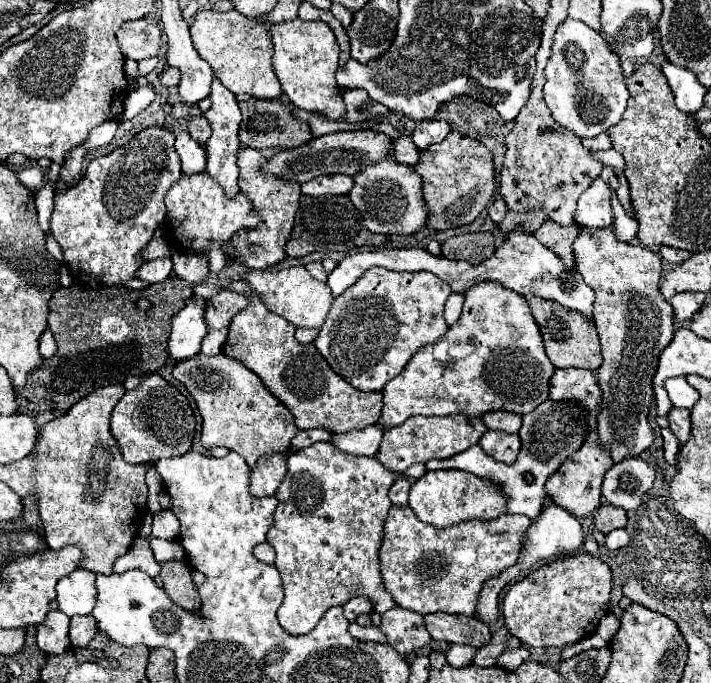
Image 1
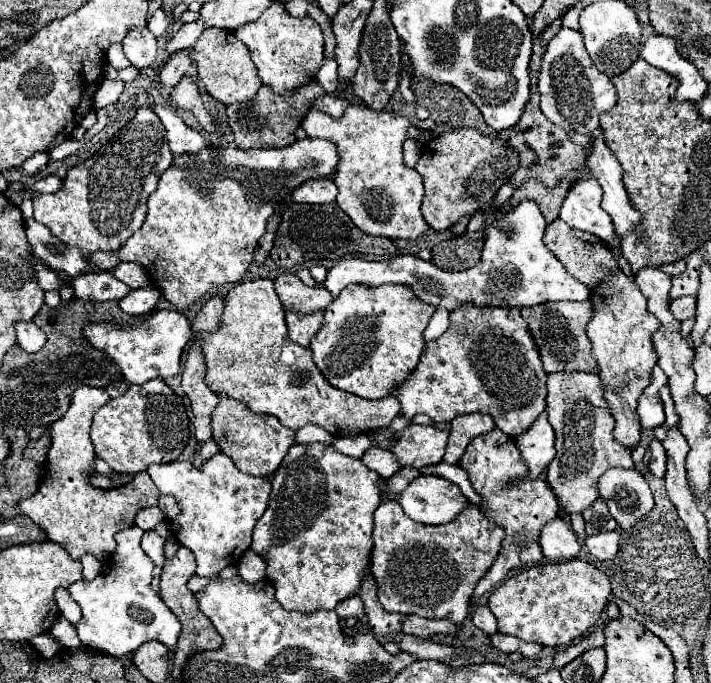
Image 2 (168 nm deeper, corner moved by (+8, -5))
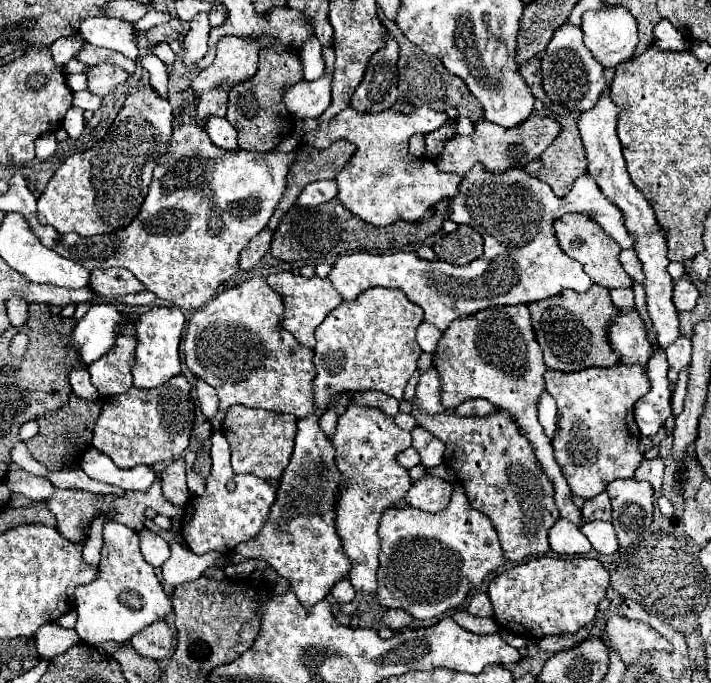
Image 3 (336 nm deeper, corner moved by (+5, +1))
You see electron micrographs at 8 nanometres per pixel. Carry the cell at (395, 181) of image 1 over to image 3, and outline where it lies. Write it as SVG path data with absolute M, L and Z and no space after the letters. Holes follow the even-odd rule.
M348 106L346 110L342 110L334 120L322 122L318 128L306 132L302 138L304 142L310 142L310 146L330 146L330 142L334 140L348 140L356 146L356 152L352 154L352 158L348 160L348 164L338 172L336 176L336 184L338 184L338 200L358 218L362 218L364 222L372 224L372 226L390 226L398 220L406 220L406 222L418 222L424 218L424 214L440 200L444 198L452 198L452 194L456 194L458 184L460 184L460 176L458 174L446 174L440 172L432 160L428 158L416 158L408 152L408 140L412 134L416 132L434 132L438 130L444 122L448 120L446 114L442 112L434 112L428 108L416 108L412 112L400 112L396 108L390 110L382 110L378 114L366 114L360 112L352 106Z

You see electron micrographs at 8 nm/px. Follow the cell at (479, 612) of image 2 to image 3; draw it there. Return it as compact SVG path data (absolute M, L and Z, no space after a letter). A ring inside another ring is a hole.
M476 592L468 604L468 612L472 616L492 616L492 606L490 598L486 592Z

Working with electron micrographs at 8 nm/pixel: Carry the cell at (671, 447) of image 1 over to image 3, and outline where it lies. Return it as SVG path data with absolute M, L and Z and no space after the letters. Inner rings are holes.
M656 456L652 460L644 458L640 462L640 466L636 468L634 478L636 480L646 480L646 482L652 484L654 490L660 490L660 486L662 486L662 474L664 474L664 458Z

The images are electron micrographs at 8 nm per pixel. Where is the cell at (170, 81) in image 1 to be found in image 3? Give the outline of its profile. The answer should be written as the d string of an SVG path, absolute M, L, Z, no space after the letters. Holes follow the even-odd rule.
M202 12L198 14L192 22L190 22L190 30L182 40L182 64L188 68L194 68L208 52L208 32L210 32L210 24L208 24L208 14Z

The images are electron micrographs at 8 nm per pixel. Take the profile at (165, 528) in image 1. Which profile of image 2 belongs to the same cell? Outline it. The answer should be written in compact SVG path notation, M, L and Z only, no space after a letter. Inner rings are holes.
M153 530L145 532L143 538L141 538L141 548L153 560L155 566L163 566L165 564L163 546L165 546L165 540L161 536L157 536L157 532L153 532Z

